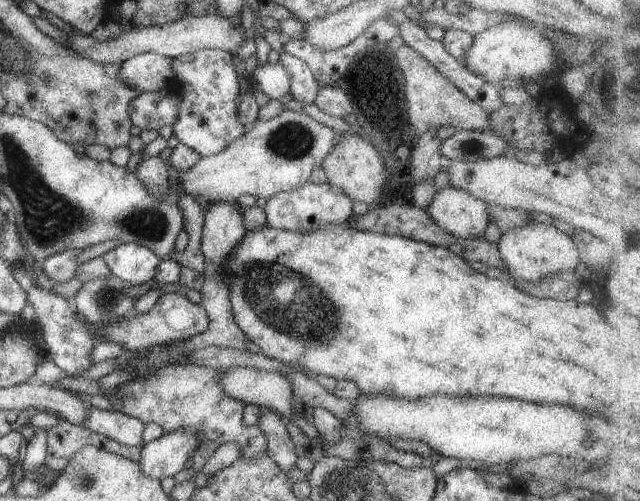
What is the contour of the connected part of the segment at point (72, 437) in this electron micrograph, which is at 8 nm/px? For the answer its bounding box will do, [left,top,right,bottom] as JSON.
[45,418,142,473]

